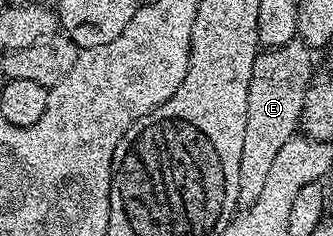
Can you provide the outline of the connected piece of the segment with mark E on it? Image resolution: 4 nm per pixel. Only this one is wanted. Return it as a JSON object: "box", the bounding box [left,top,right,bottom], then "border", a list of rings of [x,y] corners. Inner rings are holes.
{"box":[238,41,314,208],"border":[[[293,41],[286,45],[269,47],[256,56],[250,73],[250,89],[246,101],[246,129],[242,137],[242,157],[238,161],[238,204],[248,208],[258,201],[259,194],[278,158],[278,149],[297,134],[308,88],[314,82],[312,75],[313,48]]]}

